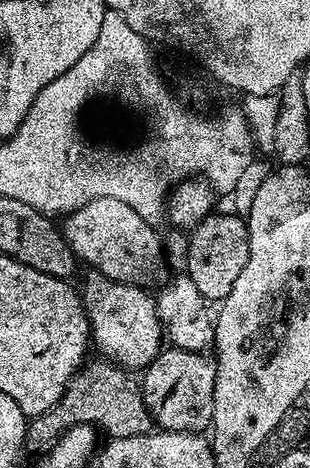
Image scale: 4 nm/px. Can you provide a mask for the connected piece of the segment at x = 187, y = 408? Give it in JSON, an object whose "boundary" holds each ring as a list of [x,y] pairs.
{"boundary":[[[168,345],[156,359],[143,368],[142,390],[152,422],[162,431],[194,431],[204,433],[212,426],[216,360],[205,352],[186,352]]]}

